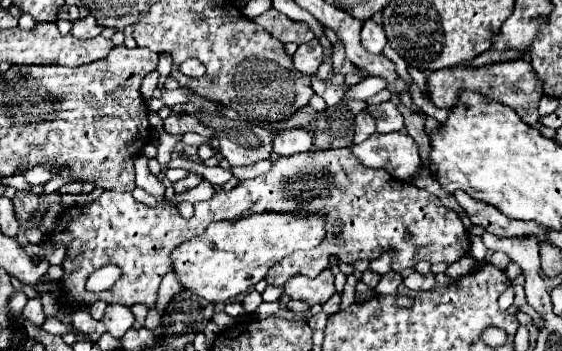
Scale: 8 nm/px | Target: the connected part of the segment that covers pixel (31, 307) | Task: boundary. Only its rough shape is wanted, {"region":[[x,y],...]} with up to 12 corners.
{"region":[[41,299],[27,301],[23,317],[35,325],[43,325],[45,313]]}

